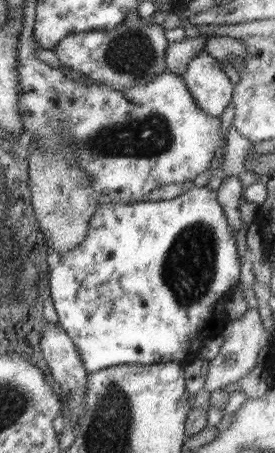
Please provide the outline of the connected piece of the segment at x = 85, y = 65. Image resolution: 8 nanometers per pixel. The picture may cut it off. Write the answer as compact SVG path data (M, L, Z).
M141 18L140 24L133 27L120 24L111 30L66 36L52 51L57 54L63 66L70 67L89 79L124 91L137 83L146 83L168 70L164 61L168 45L164 30L158 23L149 23L149 20Z

